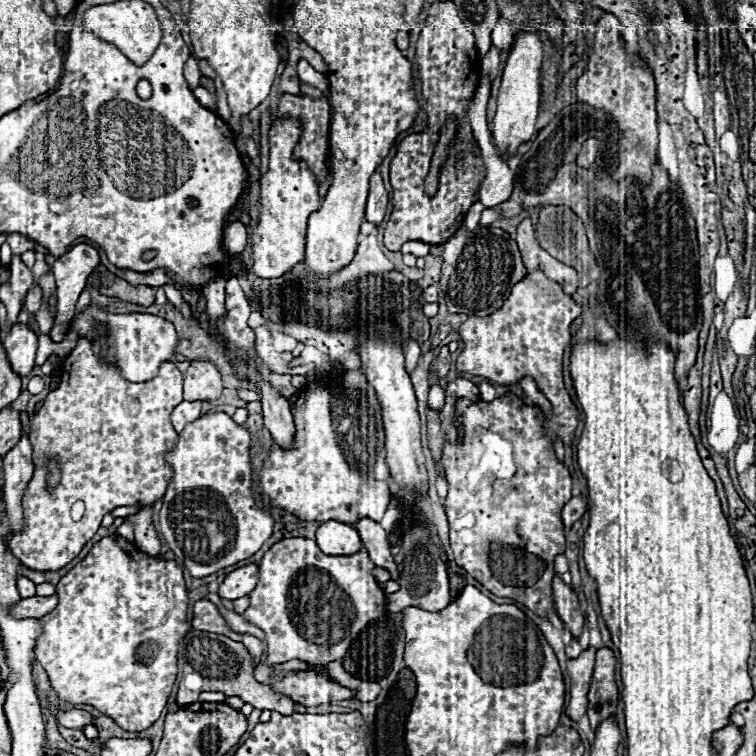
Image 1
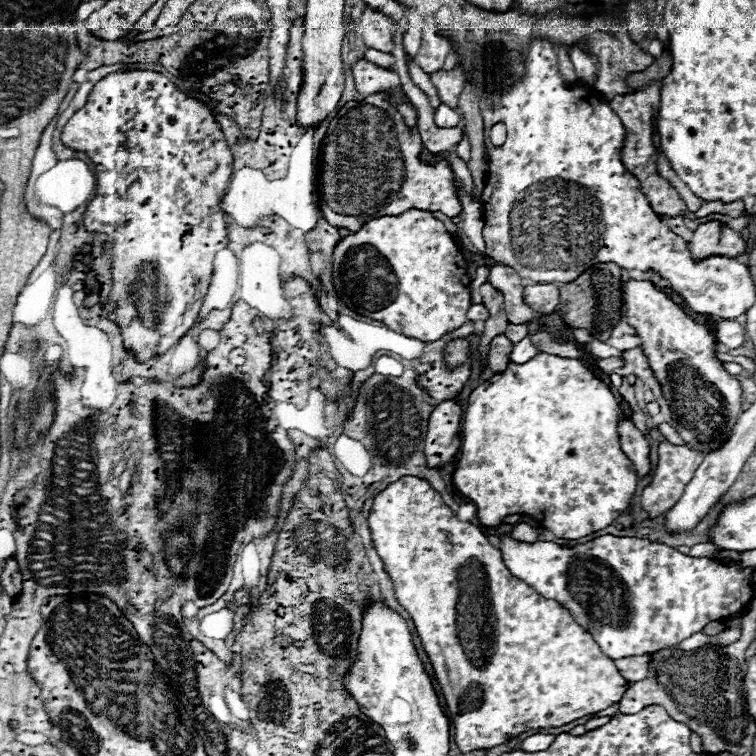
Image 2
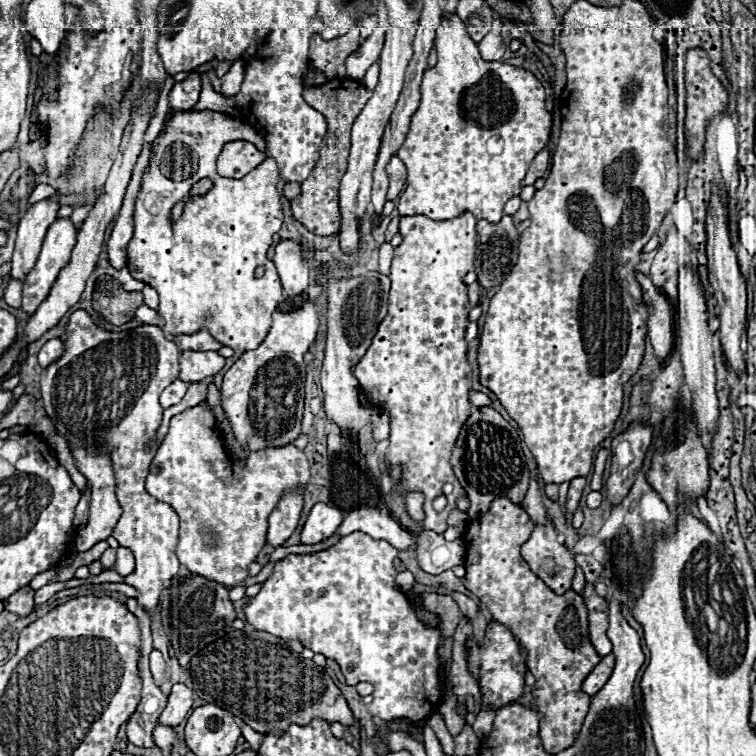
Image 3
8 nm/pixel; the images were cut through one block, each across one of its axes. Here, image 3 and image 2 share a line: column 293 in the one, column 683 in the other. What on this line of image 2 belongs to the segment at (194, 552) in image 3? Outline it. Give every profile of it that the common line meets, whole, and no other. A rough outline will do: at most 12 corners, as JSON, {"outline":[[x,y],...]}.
{"outline":[[658,444],[658,464],[642,490],[650,520],[666,514],[692,480],[702,452]]}

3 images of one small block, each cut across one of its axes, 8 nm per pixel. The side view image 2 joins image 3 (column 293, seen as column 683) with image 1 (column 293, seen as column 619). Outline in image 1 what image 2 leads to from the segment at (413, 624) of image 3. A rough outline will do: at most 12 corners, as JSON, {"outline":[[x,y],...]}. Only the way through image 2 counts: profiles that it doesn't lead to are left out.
{"outline":[[276,542],[242,614],[268,662],[342,660],[386,610],[366,552]]}

